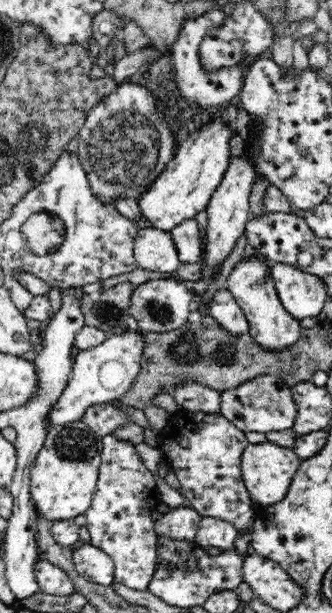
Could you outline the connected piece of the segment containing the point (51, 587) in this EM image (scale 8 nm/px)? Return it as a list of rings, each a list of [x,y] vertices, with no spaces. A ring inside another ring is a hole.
[[[41,558],[35,564],[35,575],[39,583],[39,590],[54,596],[68,596],[75,592],[73,580],[50,561]]]

